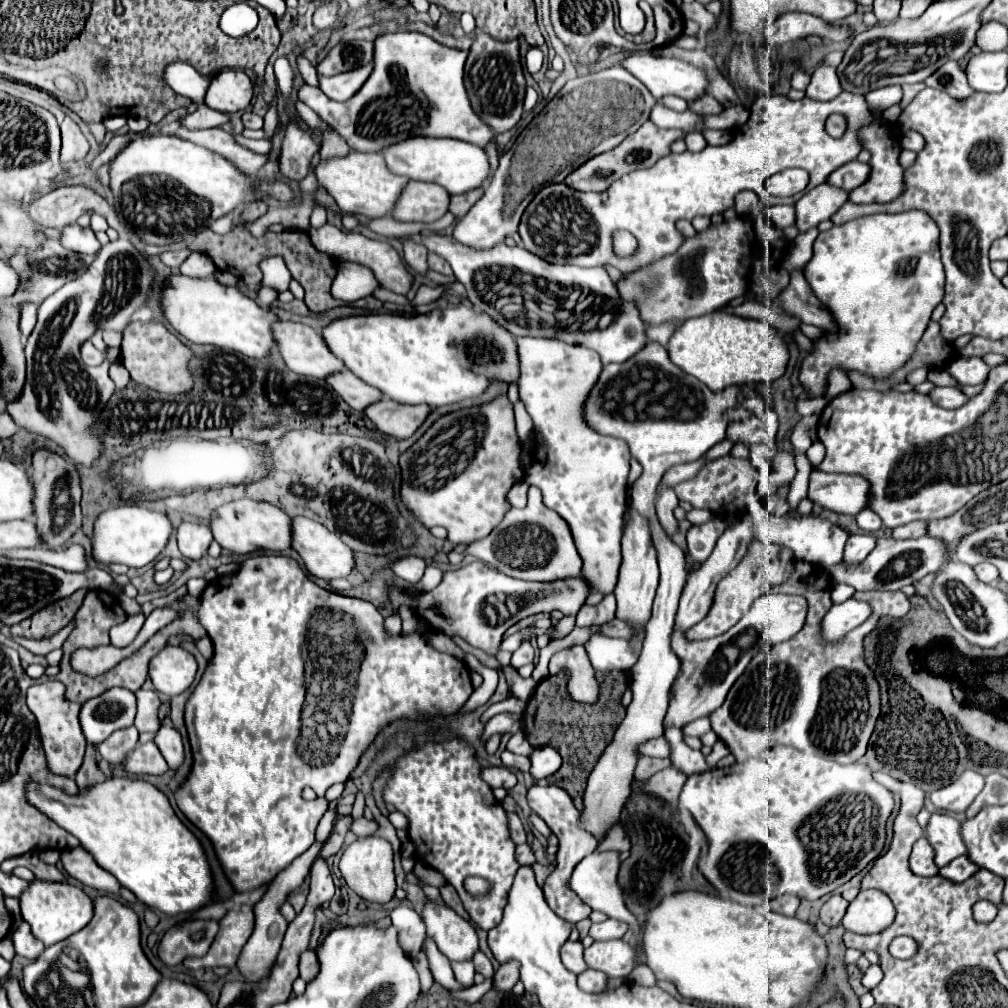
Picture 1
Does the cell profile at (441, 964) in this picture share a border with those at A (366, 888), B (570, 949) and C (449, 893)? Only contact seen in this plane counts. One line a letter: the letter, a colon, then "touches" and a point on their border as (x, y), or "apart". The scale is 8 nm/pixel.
A: apart
B: apart
C: apart

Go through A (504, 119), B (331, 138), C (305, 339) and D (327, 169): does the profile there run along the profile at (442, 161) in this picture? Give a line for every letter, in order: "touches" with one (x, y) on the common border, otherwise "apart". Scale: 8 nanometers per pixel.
A: apart
B: apart
C: apart
D: touches (391, 170)

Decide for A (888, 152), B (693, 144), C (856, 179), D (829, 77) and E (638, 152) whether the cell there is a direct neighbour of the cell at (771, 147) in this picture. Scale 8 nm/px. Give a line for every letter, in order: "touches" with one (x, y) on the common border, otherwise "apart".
A: touches (860, 127)
B: touches (697, 151)
C: touches (838, 167)
D: touches (822, 101)
E: touches (616, 179)

